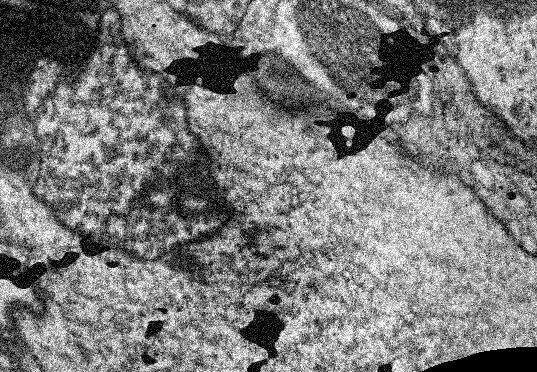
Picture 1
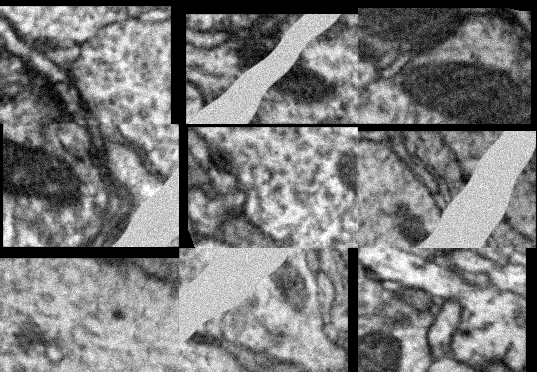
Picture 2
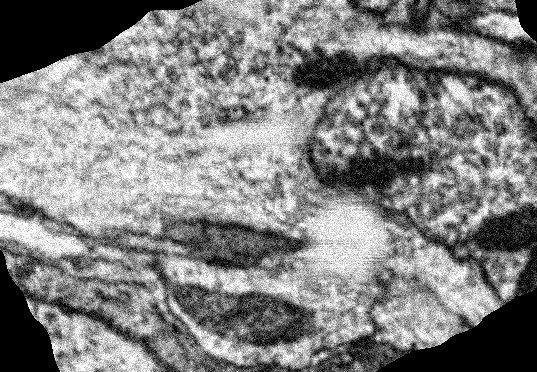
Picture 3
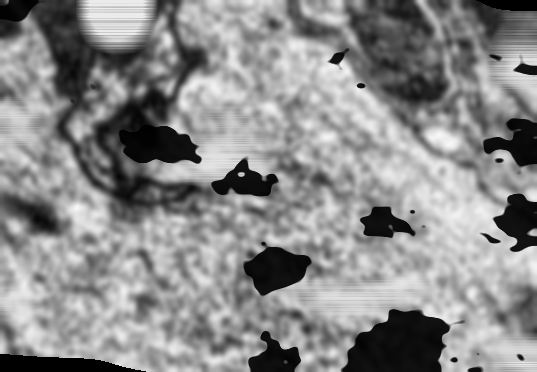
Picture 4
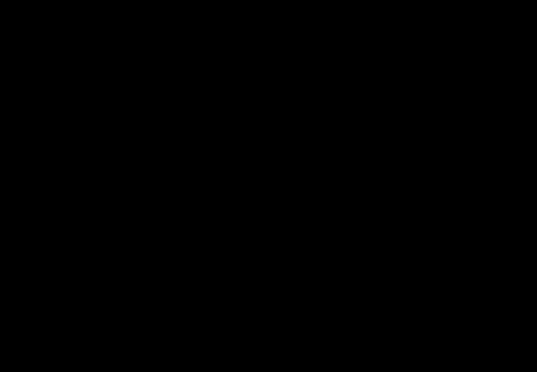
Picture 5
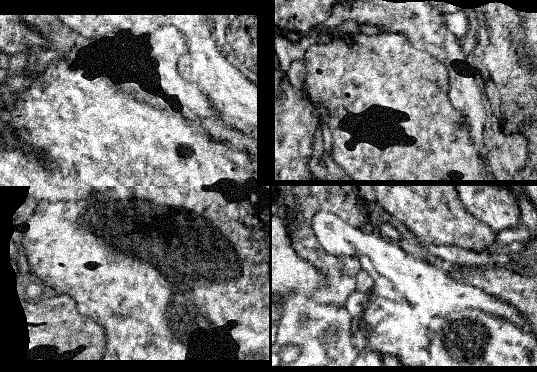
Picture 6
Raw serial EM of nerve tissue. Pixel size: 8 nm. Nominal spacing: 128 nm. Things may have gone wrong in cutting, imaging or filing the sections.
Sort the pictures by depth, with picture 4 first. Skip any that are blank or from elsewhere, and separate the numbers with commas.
4, 1, 3, 2, 6

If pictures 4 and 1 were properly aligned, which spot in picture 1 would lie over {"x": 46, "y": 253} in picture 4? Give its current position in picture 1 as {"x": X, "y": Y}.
{"x": 24, "y": 306}

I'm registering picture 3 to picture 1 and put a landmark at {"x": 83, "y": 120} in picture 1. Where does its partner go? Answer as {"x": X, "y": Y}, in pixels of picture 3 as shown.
{"x": 501, "y": 177}

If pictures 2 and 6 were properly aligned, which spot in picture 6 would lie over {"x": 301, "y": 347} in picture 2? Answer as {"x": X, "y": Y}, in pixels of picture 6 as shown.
{"x": 190, "y": 56}

